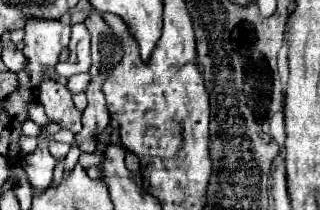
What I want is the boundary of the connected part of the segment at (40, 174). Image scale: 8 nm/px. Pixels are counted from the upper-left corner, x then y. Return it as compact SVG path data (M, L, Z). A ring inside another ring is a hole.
M46 123L40 127L40 135L38 135L38 147L34 153L26 155L24 161L22 161L22 167L26 169L28 173L28 179L32 183L34 189L42 191L46 189L50 183L52 183L52 171L54 171L54 165L56 165L56 159L48 153L48 139L60 131L60 127L56 123Z

